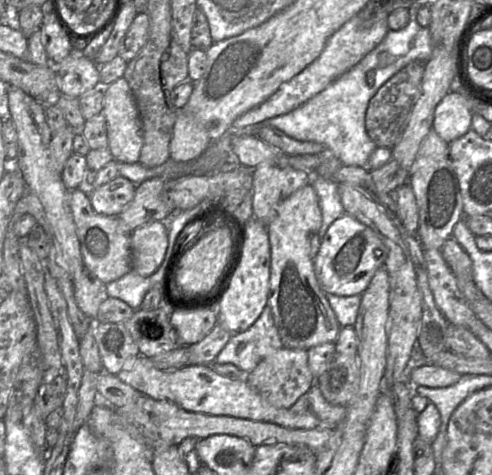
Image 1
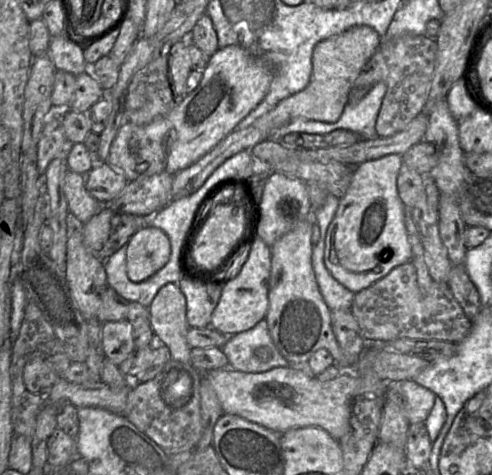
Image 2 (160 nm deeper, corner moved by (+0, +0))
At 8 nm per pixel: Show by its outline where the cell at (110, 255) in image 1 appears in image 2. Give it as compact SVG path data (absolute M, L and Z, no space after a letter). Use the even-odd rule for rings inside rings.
M68 170L65 176L64 192L69 213L82 225L102 208L102 204L88 193L82 174Z

